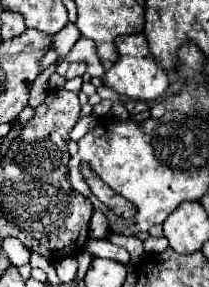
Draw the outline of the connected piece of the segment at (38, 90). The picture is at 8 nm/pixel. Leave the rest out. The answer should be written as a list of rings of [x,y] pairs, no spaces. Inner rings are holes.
[[[57,63],[50,65],[46,68],[33,82],[29,95],[29,106],[36,108],[38,107],[47,96],[49,92],[48,81],[52,74],[56,72]]]

